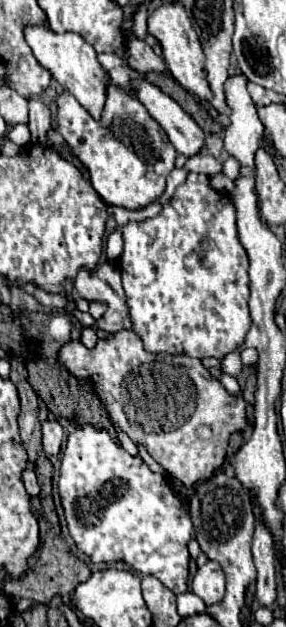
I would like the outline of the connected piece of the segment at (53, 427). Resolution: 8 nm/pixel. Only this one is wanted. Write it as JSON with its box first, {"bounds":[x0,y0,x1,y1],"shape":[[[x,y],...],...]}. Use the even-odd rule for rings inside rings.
{"bounds":[42,419,64,455],"shape":[[[48,419],[42,423],[42,435],[44,435],[44,453],[56,455],[60,453],[62,441],[64,441],[64,429],[56,419]]]}

